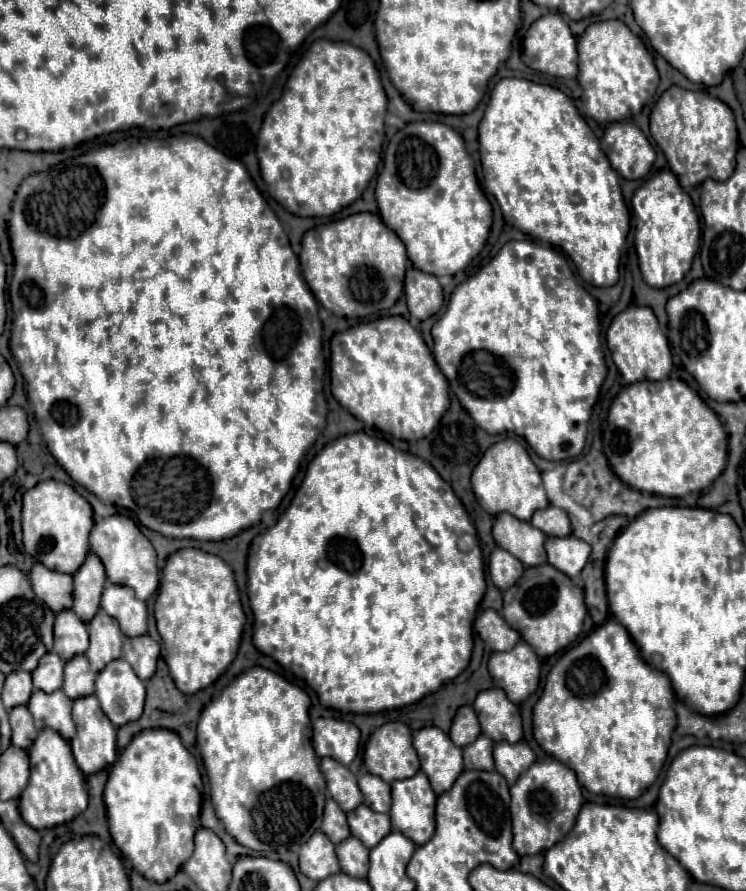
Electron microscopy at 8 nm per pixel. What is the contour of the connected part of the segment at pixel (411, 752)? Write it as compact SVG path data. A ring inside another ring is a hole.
M401 721L377 727L365 745L363 763L369 773L387 783L415 775L419 759L411 743L411 729Z

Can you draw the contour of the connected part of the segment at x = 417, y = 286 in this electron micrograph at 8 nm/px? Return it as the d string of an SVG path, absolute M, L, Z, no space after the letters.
M411 267L405 275L405 299L411 315L423 321L441 309L443 289L435 275Z

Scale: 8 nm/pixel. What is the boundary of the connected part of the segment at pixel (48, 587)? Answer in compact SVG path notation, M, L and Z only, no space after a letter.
M35 563L29 573L29 579L31 579L35 595L39 595L39 599L43 599L47 607L51 607L51 611L57 613L73 605L73 595L71 595L73 577L71 575L51 571L43 567L43 563Z

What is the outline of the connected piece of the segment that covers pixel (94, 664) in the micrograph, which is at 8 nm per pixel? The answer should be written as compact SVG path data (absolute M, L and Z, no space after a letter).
M99 611L91 623L87 623L89 629L89 649L85 651L91 669L97 673L101 671L109 661L121 657L121 645L123 645L123 633L119 631L119 625L111 615L105 611Z

